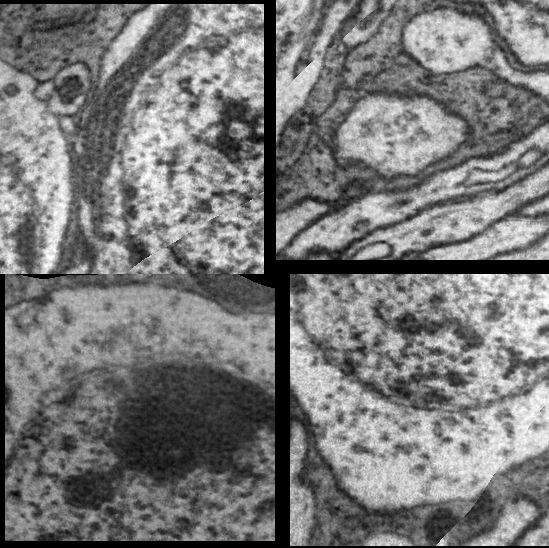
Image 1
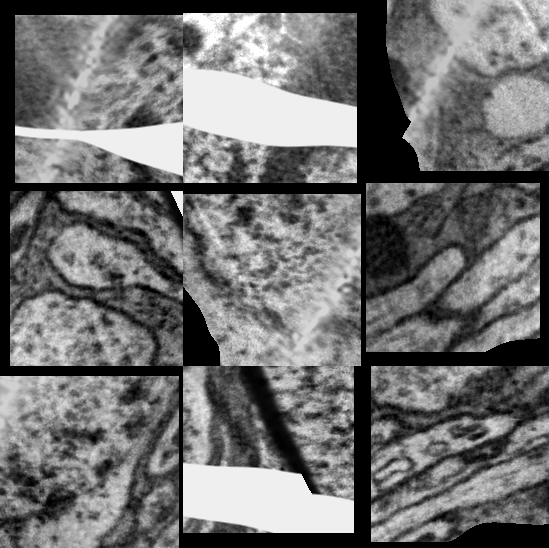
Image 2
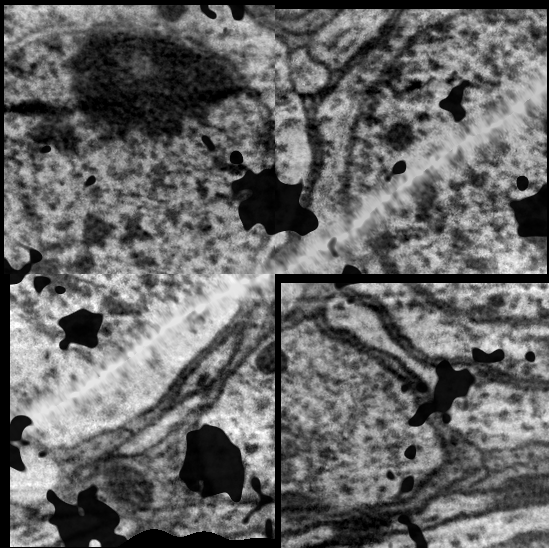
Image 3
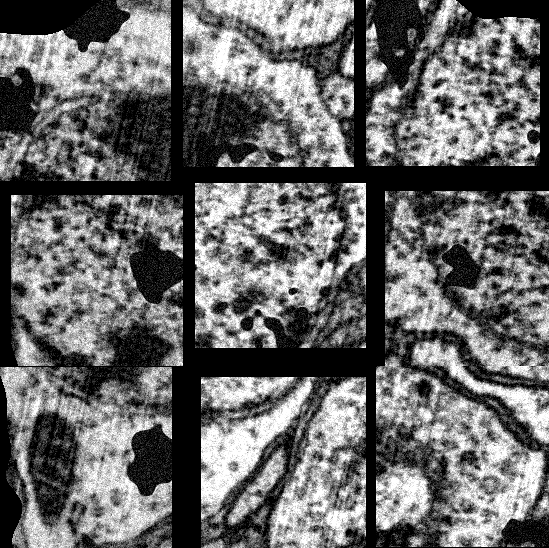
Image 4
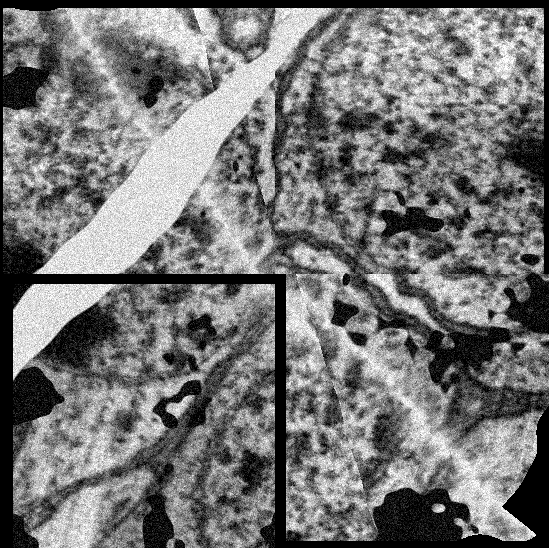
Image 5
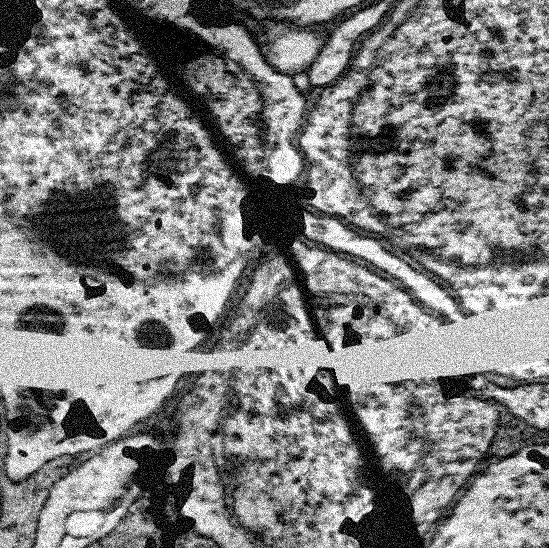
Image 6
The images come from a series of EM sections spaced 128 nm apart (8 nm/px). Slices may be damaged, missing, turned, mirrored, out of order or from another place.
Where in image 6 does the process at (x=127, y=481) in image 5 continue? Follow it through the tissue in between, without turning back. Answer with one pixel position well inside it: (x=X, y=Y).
(x=110, y=481)

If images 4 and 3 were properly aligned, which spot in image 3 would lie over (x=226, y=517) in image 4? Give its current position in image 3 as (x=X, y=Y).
(x=131, y=428)

